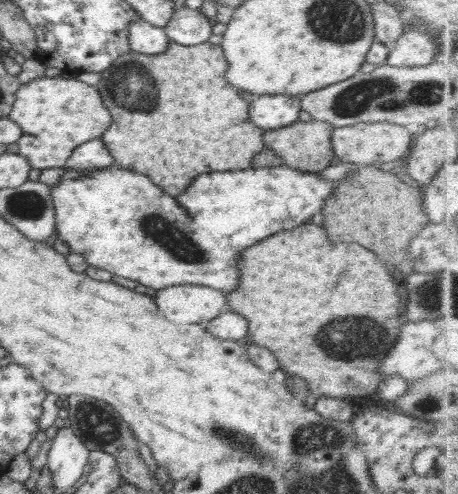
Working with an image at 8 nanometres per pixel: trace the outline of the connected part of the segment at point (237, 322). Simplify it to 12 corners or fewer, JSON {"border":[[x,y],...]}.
{"border":[[229,310],[199,324],[218,339],[244,342],[248,320]]}

